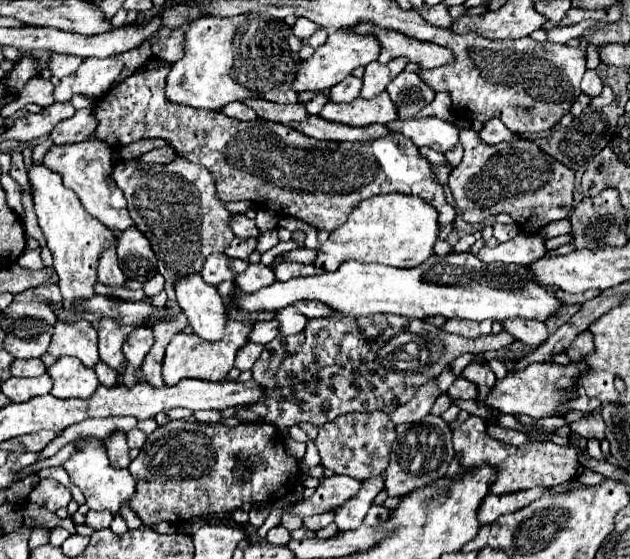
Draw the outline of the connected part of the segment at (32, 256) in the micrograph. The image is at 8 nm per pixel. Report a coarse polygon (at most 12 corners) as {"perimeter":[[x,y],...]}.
{"perimeter":[[40,246],[26,248],[16,260],[18,266],[46,268],[40,258]]}

